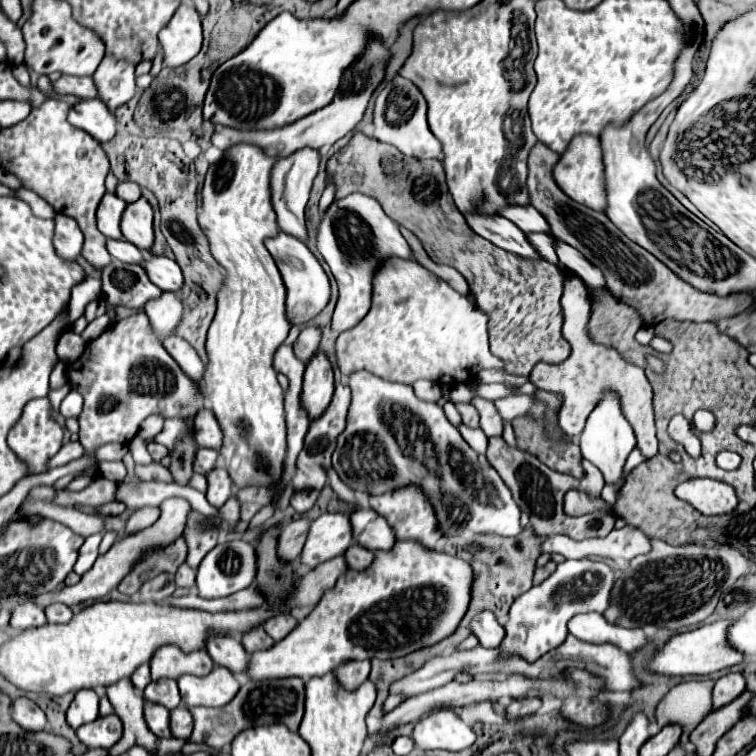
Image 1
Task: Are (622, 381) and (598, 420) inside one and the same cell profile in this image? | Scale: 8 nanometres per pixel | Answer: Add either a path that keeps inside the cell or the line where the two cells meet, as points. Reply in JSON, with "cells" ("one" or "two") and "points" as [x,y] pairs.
{"cells":"two","points":[[580,436],[591,411],[595,409],[597,403],[601,400],[602,394],[609,389],[616,390],[620,394],[621,409],[629,423]]}

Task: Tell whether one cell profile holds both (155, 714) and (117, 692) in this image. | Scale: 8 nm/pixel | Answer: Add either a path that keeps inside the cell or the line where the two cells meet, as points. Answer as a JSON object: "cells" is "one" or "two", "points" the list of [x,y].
{"cells":"two","points":[[146,702],[144,706],[145,721],[147,722],[149,729],[154,733],[154,736],[157,737],[157,739],[159,740]]}

